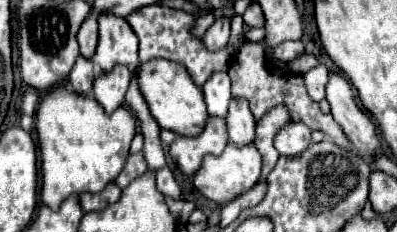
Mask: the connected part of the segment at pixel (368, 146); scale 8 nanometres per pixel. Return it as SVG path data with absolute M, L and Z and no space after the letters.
M332 75L326 85L326 99L332 107L334 119L344 129L352 145L358 147L364 155L376 153L380 147L376 127L356 105L350 83L340 75Z

